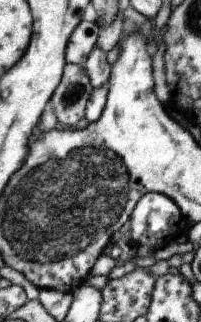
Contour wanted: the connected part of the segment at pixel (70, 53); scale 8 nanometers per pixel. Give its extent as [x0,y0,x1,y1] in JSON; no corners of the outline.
[65,20,101,64]

